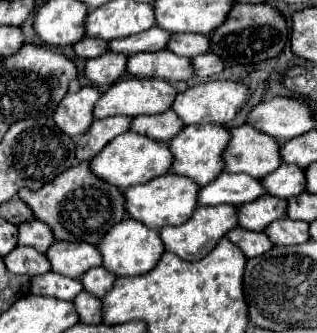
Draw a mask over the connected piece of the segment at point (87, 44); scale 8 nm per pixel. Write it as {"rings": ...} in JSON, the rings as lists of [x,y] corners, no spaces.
{"rings":[[[85,37],[79,43],[75,43],[75,53],[83,59],[91,59],[91,57],[99,57],[103,53],[107,53],[107,41],[103,39],[95,39],[95,37]]]}

